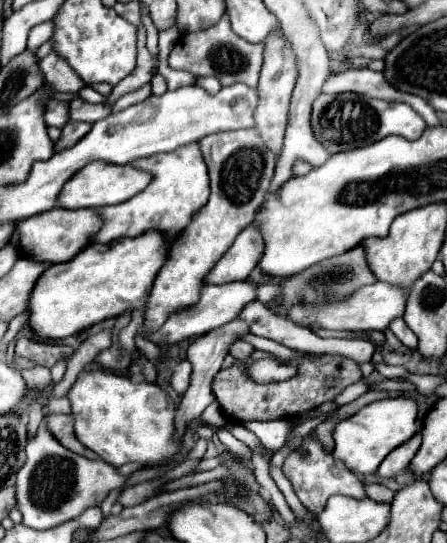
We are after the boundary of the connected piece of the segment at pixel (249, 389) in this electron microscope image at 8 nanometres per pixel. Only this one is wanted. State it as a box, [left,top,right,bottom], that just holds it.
[213,354,361,422]

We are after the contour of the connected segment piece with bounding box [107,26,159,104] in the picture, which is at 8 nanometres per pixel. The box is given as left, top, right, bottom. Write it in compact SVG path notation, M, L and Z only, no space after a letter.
M141 26L139 28L139 40L137 40L137 64L129 76L125 76L117 86L113 86L113 92L107 98L107 104L115 104L119 96L123 96L131 90L137 90L145 82L151 82L151 78L157 74L157 66L159 66L159 58L153 56L145 48L145 28Z

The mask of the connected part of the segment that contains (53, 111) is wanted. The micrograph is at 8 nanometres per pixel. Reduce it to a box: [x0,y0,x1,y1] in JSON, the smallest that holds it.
[45,100,69,128]

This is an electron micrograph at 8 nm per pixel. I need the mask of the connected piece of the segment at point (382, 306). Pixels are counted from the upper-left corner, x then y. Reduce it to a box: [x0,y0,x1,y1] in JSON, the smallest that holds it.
[289,282,411,330]

